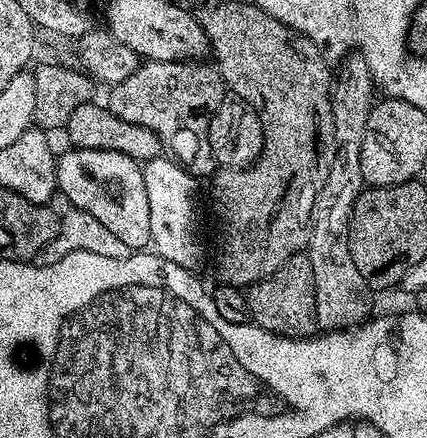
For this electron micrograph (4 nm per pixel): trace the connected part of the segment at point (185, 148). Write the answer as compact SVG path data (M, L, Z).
M205 60L192 62L150 62L142 61L127 79L115 83L109 90L107 105L119 120L127 120L131 124L143 124L143 128L151 128L155 136L159 136L162 147L175 159L176 163L185 167L197 180L208 179L218 169L209 143L209 125L211 116L219 108L219 104L227 97L227 87L216 65Z

